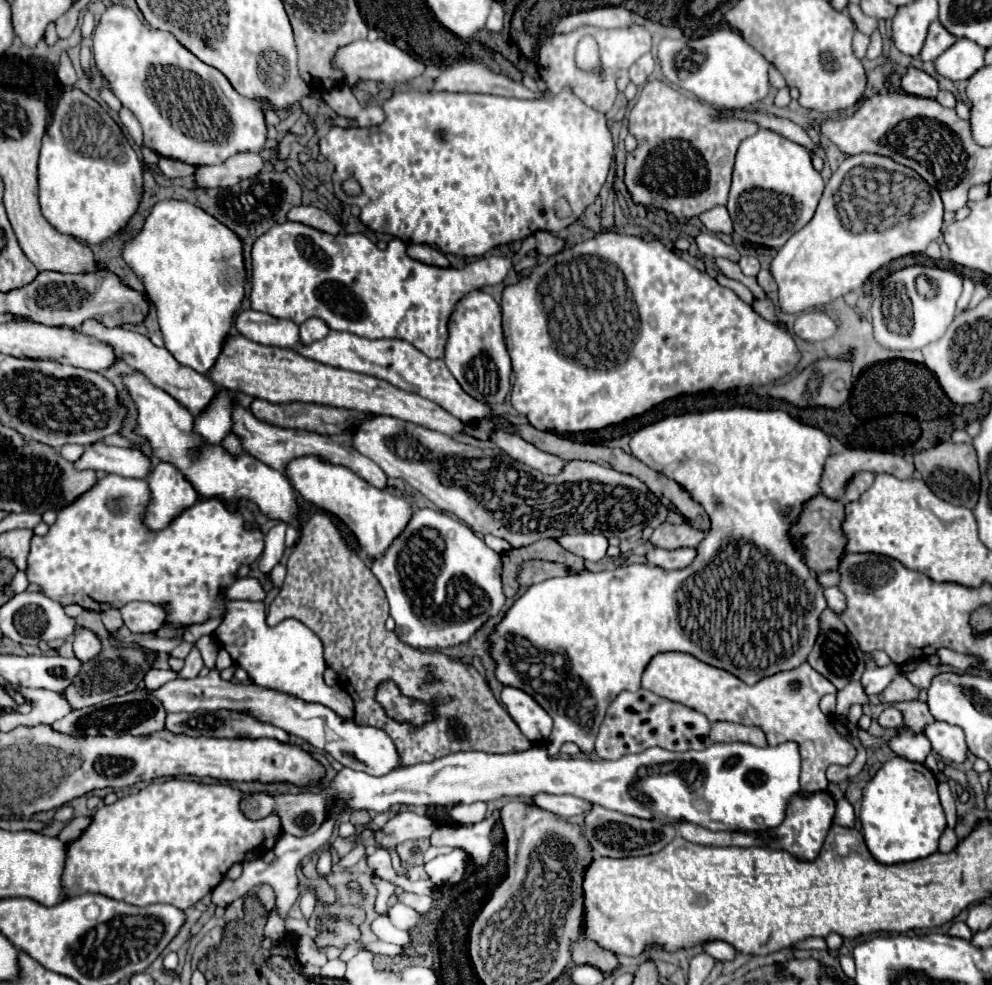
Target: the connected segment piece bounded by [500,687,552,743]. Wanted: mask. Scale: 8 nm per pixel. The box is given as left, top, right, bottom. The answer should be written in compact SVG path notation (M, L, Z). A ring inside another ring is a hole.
M502 689L500 701L506 705L506 711L514 719L514 723L520 727L520 731L532 741L546 741L552 731L552 719L528 693L520 693L520 689Z

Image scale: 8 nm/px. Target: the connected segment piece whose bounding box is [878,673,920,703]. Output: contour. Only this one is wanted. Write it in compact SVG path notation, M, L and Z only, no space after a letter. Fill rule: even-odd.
M898 673L878 697L882 703L898 703L898 701L912 701L918 697L918 693L920 691L912 683L908 683L902 673Z

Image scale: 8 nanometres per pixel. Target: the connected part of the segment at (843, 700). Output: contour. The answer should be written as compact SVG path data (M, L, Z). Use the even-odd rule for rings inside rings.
M850 681L844 689L838 691L838 699L836 699L836 717L842 719L848 713L848 707L852 703L862 703L868 705L868 697L860 685L860 681Z

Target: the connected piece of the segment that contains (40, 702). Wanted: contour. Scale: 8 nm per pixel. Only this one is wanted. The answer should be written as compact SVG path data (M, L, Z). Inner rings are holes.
M16 687L16 693L20 693L32 705L32 725L38 723L52 725L54 721L70 713L70 705L68 701L64 701L60 693L48 689L28 689L28 687Z

